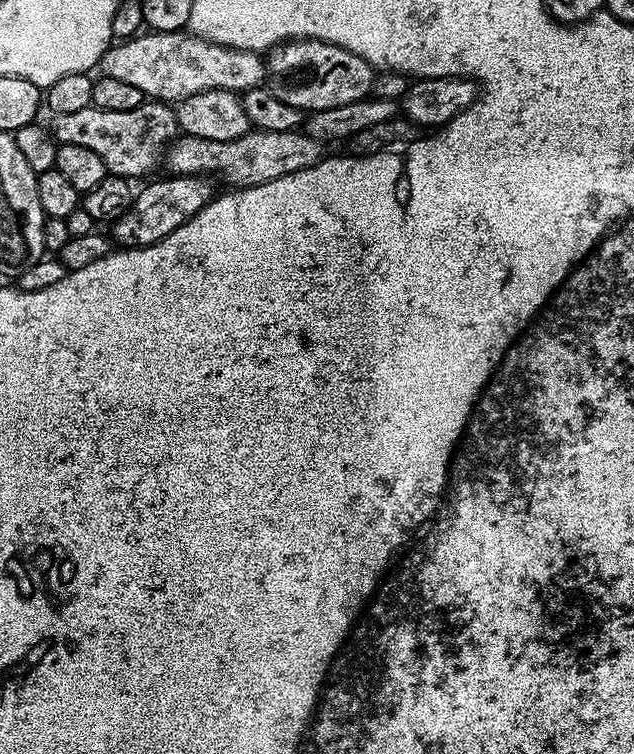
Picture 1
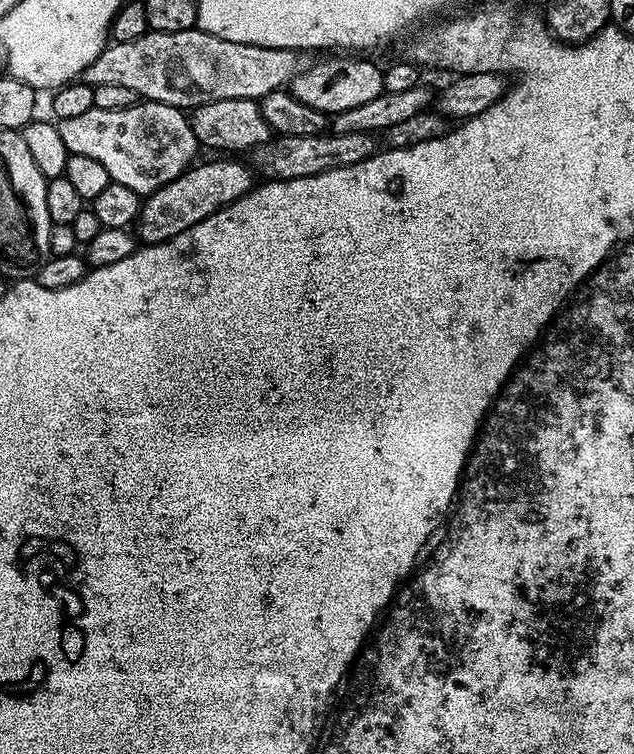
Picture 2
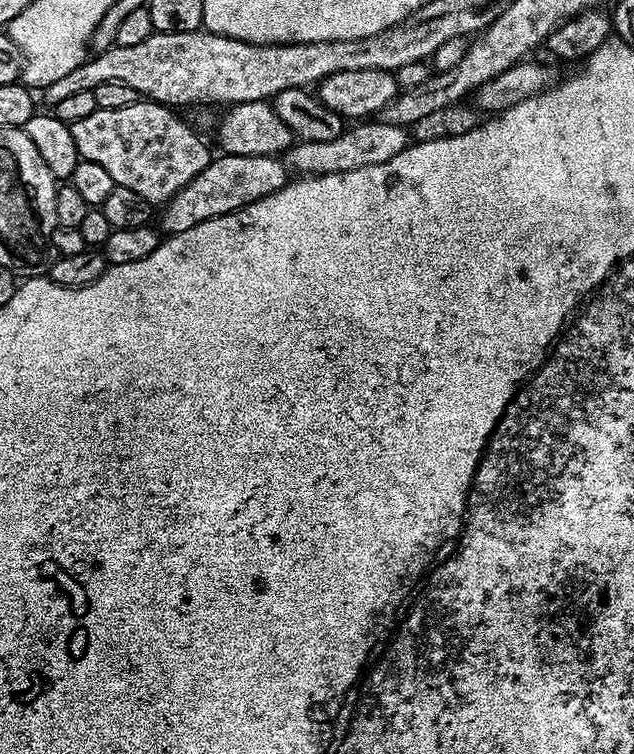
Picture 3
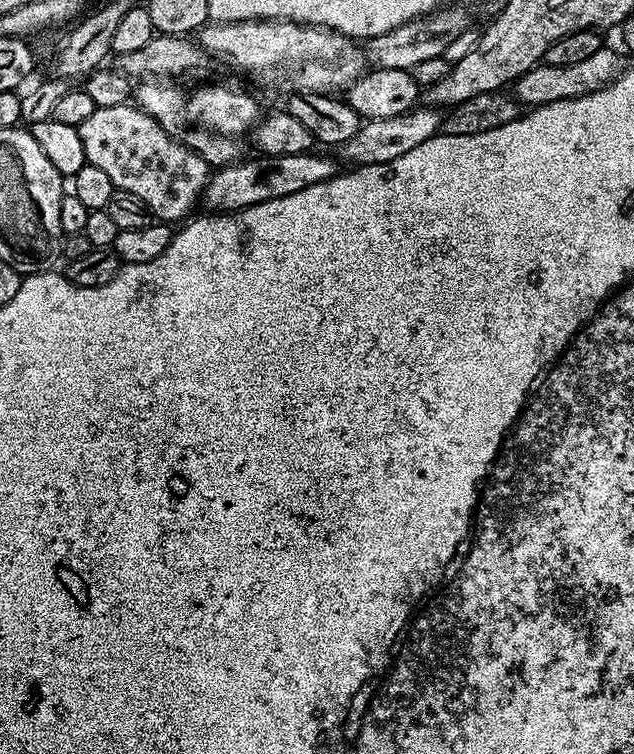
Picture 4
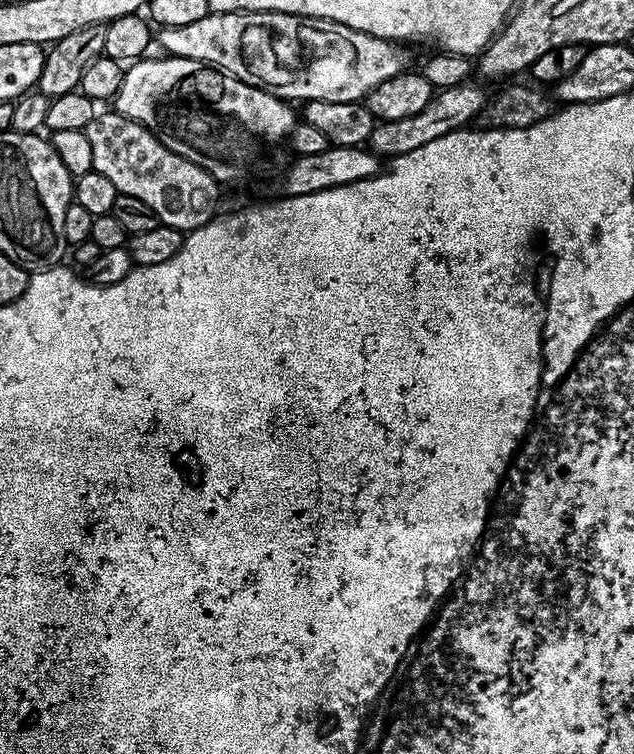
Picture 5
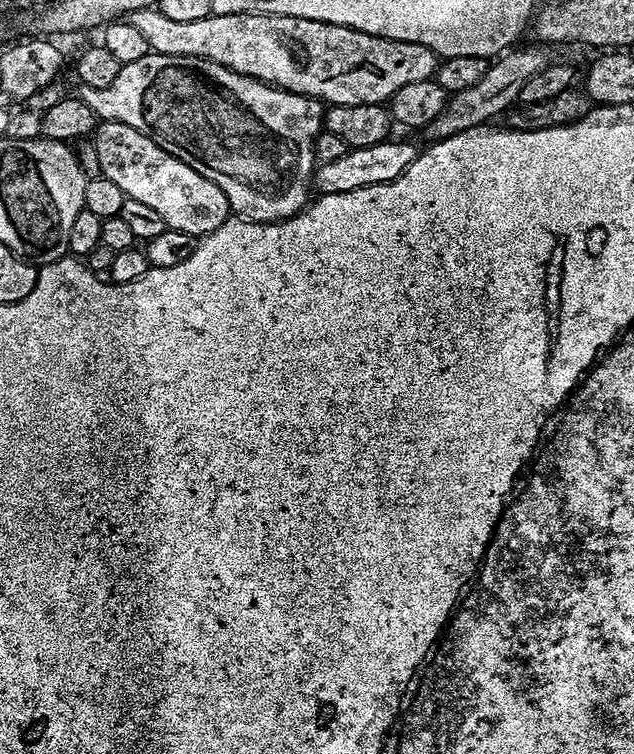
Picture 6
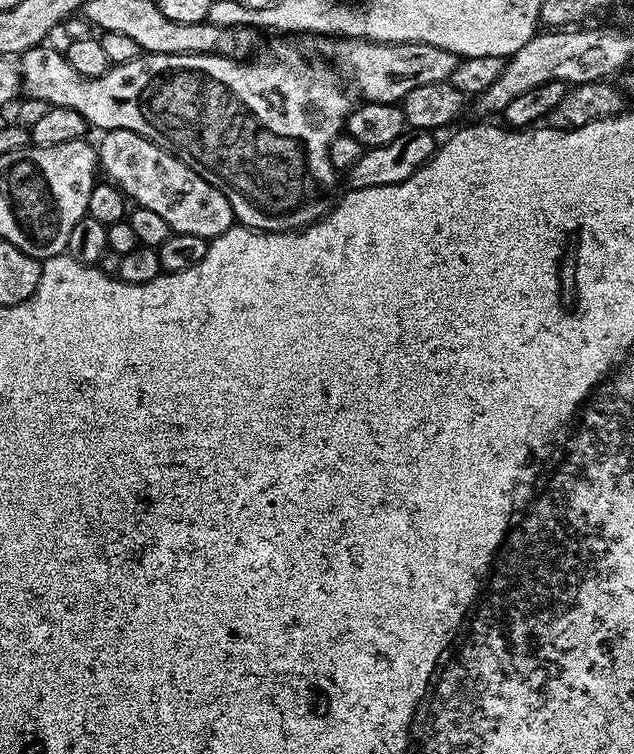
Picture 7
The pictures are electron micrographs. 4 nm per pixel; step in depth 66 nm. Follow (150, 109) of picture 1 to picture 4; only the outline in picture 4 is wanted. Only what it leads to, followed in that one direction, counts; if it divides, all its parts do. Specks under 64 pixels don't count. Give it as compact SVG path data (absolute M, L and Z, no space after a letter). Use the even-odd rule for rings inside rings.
M132 102L122 106L102 106L96 108L94 114L90 114L90 118L80 124L79 129L85 161L106 173L113 189L121 188L142 198L142 202L146 202L146 206L152 211L153 217L160 222L183 221L193 215L192 207L198 204L204 187L208 185L210 165L197 152L166 134L166 130L153 116L146 114Z

